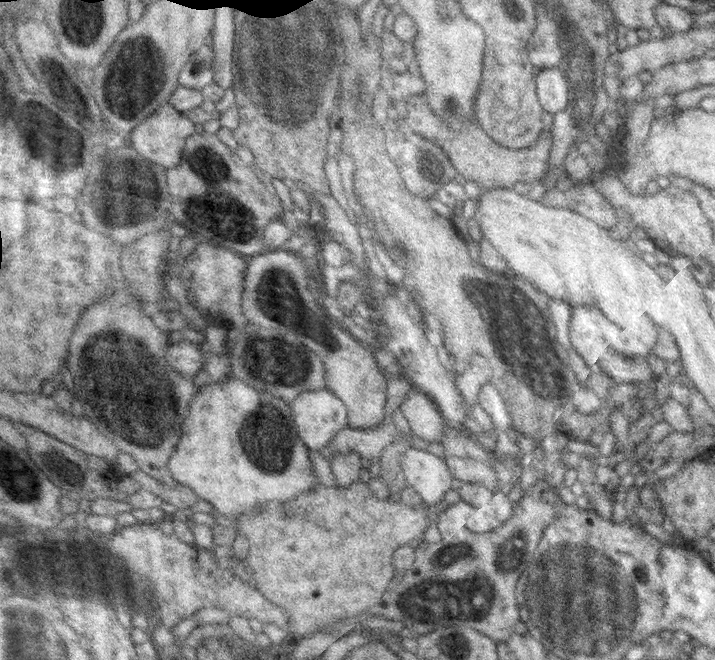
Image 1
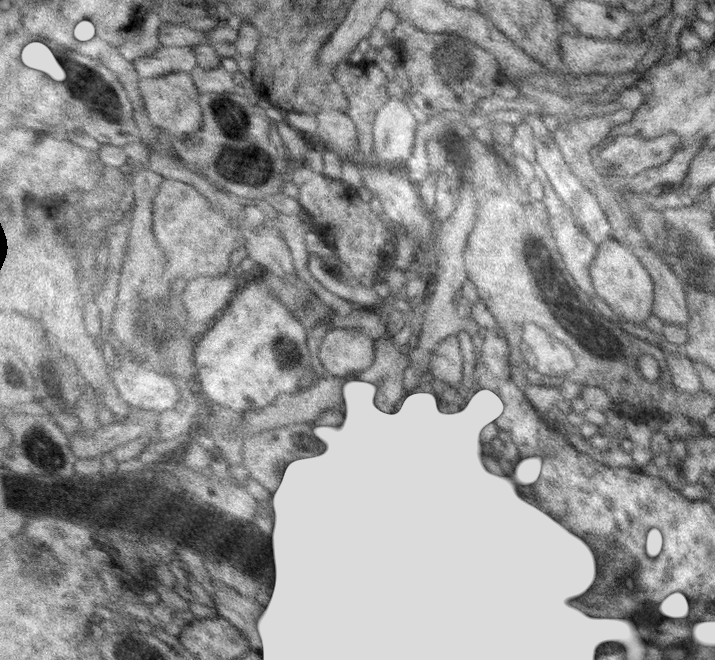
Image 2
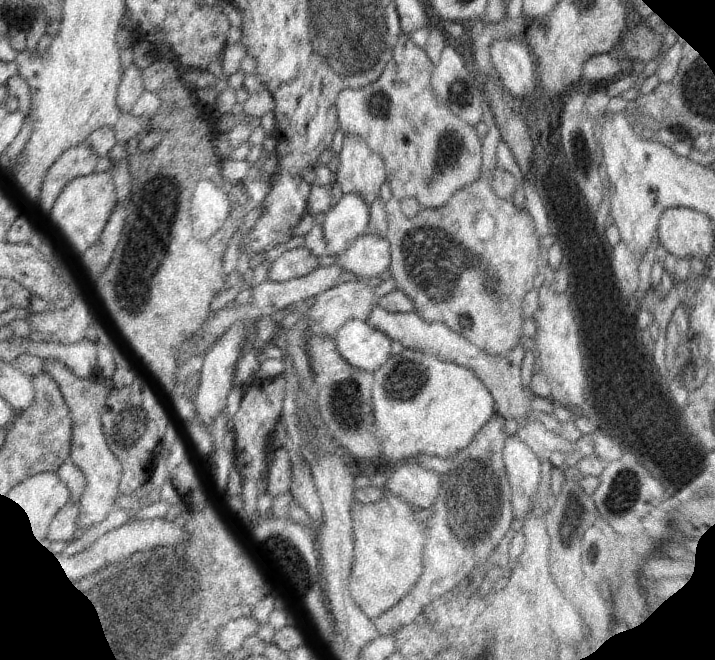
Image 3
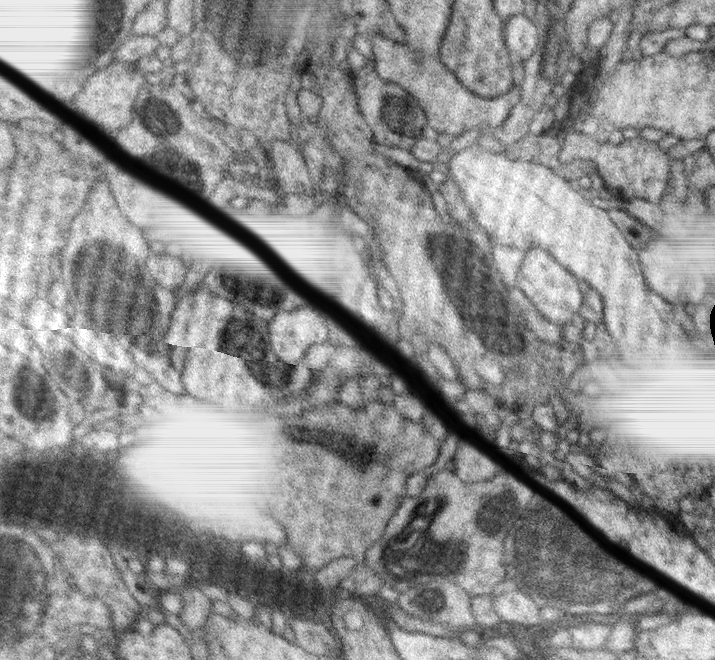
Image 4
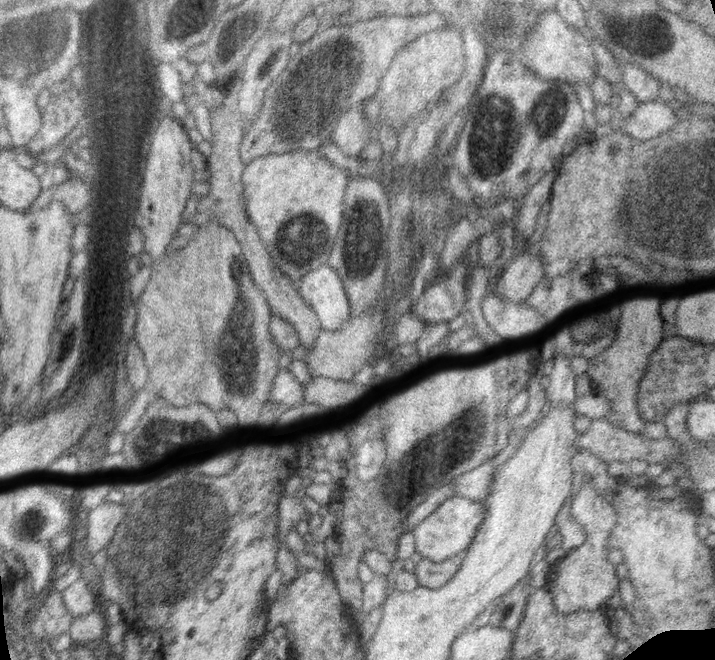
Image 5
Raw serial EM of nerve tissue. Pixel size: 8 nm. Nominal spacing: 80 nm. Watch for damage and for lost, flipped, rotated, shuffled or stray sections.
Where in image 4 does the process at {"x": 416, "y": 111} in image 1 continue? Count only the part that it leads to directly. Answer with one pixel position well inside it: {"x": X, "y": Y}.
{"x": 453, "y": 110}

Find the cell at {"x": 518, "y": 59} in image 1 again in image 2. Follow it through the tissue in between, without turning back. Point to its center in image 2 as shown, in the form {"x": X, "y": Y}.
{"x": 517, "y": 7}

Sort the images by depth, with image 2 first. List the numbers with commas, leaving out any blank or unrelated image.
2, 3, 5, 4, 1

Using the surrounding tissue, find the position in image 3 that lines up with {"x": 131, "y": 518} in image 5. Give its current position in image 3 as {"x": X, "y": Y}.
{"x": 392, "y": 30}

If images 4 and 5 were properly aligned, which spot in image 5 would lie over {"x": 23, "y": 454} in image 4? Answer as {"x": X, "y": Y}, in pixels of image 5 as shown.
{"x": 142, "y": 15}

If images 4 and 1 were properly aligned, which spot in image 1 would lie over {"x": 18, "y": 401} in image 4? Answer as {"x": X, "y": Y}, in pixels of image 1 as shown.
{"x": 6, "y": 488}

